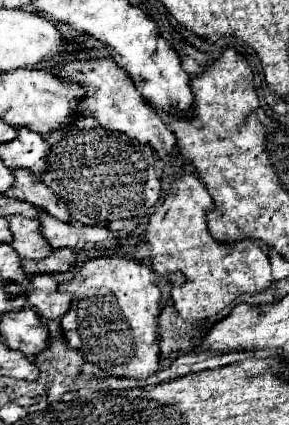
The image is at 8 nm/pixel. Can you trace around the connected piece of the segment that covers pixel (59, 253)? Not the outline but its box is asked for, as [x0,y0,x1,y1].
[21,249,75,275]

